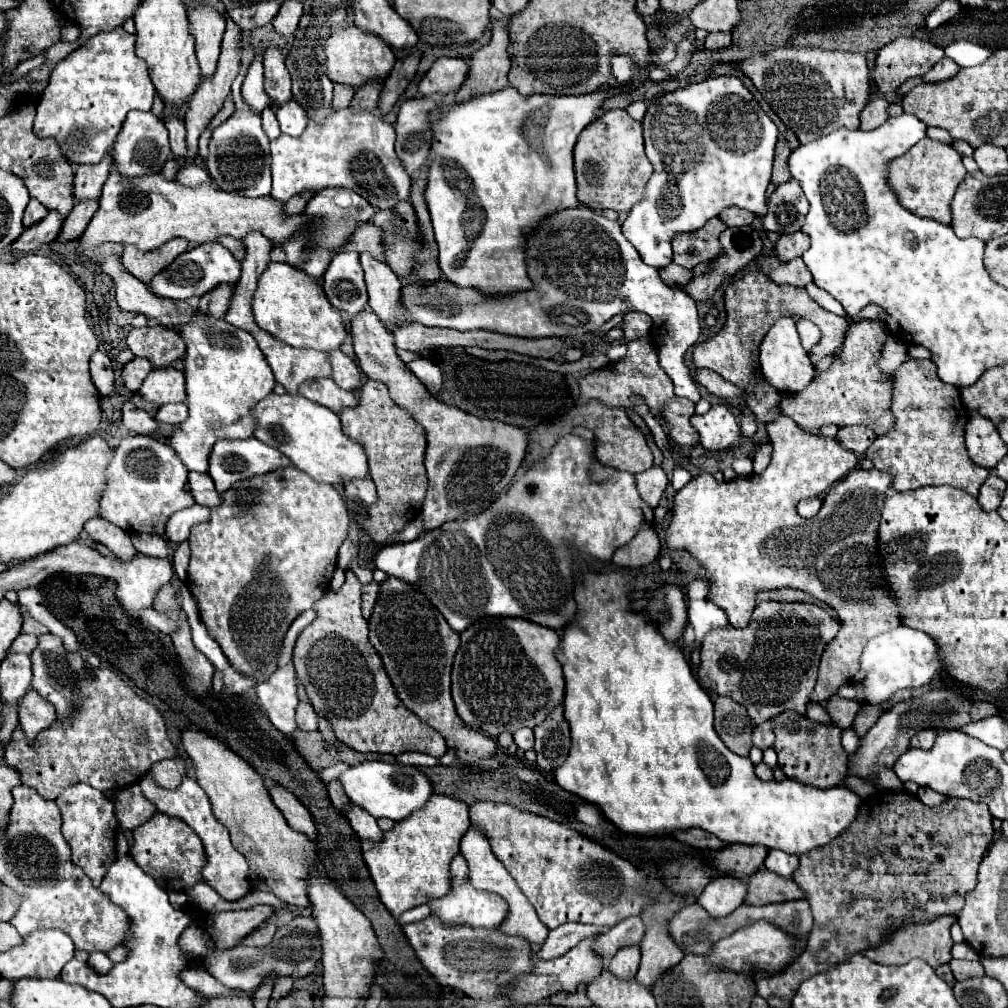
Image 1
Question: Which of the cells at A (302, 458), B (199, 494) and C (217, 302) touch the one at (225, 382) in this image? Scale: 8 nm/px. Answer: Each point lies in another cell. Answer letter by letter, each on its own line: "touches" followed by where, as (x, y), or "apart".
A: touches (251, 414)
B: touches (198, 471)
C: touches (209, 314)

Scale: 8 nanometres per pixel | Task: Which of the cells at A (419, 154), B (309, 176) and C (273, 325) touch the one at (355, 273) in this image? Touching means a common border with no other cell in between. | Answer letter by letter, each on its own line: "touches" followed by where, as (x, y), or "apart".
A: apart
B: apart
C: touches (329, 300)

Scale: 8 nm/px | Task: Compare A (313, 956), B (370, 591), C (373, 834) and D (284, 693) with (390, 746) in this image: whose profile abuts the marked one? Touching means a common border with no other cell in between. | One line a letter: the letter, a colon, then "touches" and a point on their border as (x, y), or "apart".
A: apart
B: touches (360, 605)
C: apart
D: touches (295, 672)

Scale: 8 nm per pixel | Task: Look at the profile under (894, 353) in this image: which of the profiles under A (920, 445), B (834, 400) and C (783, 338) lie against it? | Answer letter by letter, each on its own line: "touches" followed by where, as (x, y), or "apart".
A: touches (899, 365)
B: touches (878, 359)
C: apart

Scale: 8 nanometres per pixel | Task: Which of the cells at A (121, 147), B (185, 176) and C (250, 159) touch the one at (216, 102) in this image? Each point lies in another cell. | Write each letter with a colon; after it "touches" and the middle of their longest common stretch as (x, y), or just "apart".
A: touches (163, 164)
B: touches (181, 168)
C: touches (239, 64)

